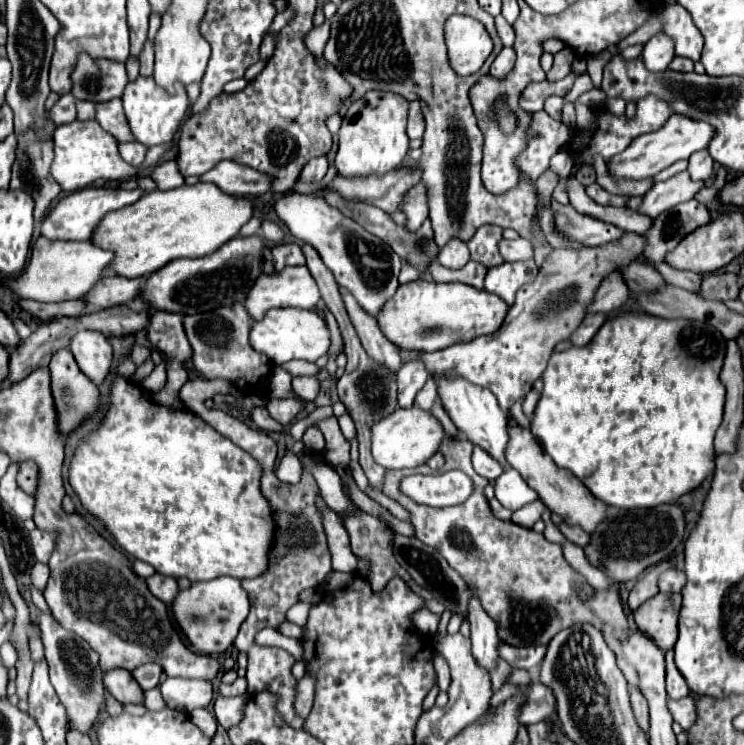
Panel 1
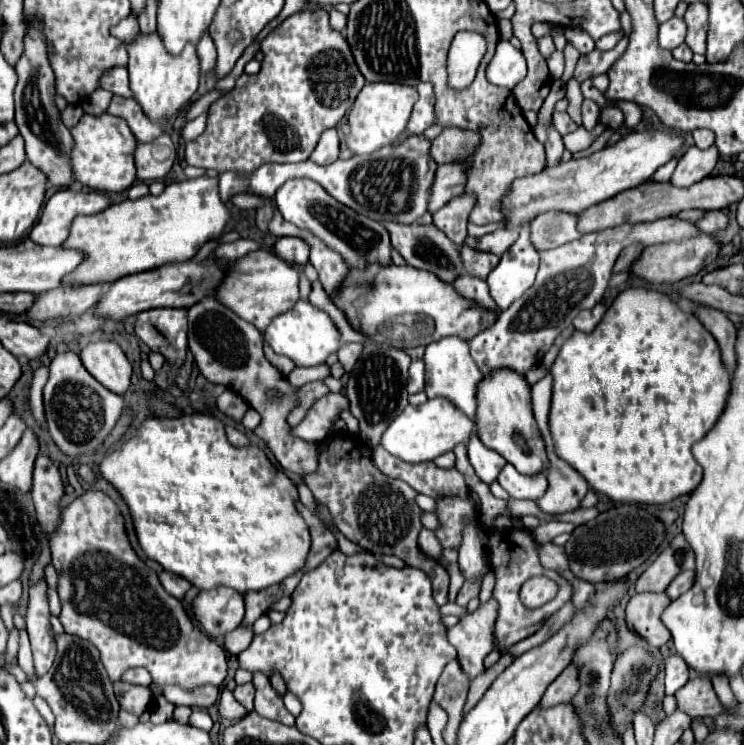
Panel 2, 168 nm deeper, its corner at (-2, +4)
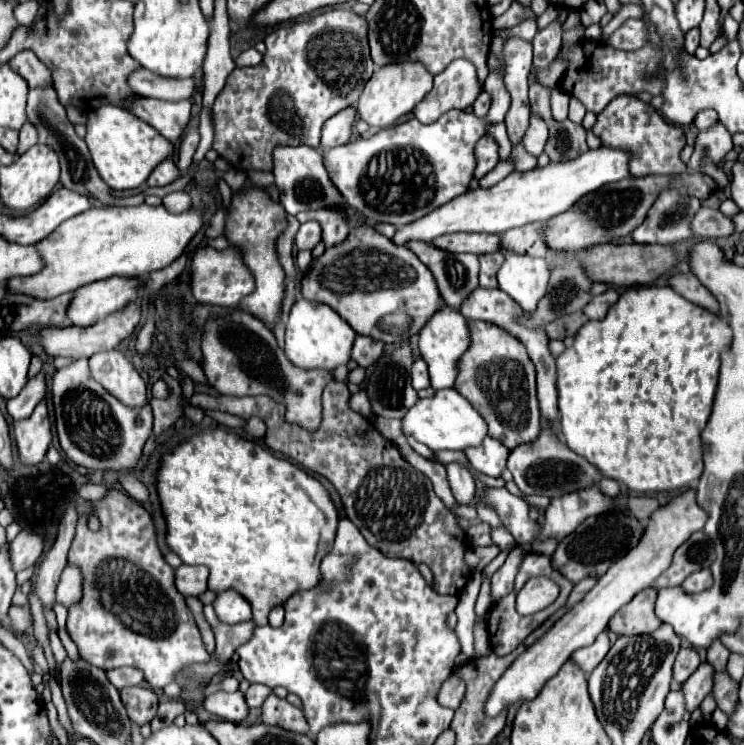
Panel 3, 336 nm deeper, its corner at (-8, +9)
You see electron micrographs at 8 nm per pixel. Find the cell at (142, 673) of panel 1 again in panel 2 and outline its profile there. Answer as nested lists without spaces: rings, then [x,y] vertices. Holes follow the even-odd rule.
[[[133,668],[133,670],[127,670],[125,676],[123,676],[125,682],[131,682],[131,684],[143,684],[143,686],[151,686],[151,674],[147,674],[147,670],[143,668]]]

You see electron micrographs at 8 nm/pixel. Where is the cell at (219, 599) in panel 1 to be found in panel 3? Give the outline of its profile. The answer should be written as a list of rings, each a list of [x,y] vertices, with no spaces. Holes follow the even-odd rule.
[[[225,591],[219,593],[213,601],[213,609],[217,613],[217,619],[227,625],[237,625],[251,619],[251,605],[247,599],[243,599],[237,591]]]

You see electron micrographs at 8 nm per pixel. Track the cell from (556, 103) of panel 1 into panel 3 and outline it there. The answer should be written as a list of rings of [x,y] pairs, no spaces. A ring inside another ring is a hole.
[[[569,119],[561,123],[553,123],[549,127],[549,139],[545,143],[545,153],[549,155],[551,163],[567,161],[573,157],[579,157],[589,147],[585,143],[585,129],[583,125],[577,125]]]

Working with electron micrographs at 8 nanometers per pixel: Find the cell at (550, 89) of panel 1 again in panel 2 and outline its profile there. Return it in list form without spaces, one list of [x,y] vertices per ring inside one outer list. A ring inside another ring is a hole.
[[[623,38],[623,40],[621,40],[613,50],[609,50],[609,52],[599,52],[599,50],[595,48],[593,52],[581,56],[571,78],[581,84],[583,80],[587,80],[587,78],[591,78],[591,76],[605,74],[605,72],[611,68],[611,64],[625,52],[625,46],[627,46],[627,38]]]

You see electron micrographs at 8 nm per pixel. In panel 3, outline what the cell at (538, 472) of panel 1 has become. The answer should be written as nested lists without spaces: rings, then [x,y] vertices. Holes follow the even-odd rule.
[[[469,321],[469,333],[471,345],[461,359],[461,373],[457,373],[455,389],[471,401],[485,419],[489,437],[501,441],[509,449],[525,441],[535,441],[541,431],[541,415],[535,393],[535,365],[529,361],[525,345],[505,329],[485,321]]]

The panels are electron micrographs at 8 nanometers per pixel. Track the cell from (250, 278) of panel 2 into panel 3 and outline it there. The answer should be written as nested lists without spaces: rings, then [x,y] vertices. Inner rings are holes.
[[[201,247],[193,253],[191,259],[191,273],[189,273],[189,287],[193,297],[199,303],[211,303],[221,307],[237,307],[239,301],[255,289],[253,275],[241,261],[241,253],[237,249],[223,249],[217,251],[213,247]]]

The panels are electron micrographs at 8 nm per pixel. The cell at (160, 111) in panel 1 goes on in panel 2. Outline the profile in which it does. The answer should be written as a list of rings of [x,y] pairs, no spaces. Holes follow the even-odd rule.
[[[157,32],[143,36],[139,34],[135,42],[127,44],[129,52],[129,84],[135,102],[141,106],[153,122],[175,118],[193,98],[199,84],[199,58],[195,48],[189,44],[179,56],[171,56]]]

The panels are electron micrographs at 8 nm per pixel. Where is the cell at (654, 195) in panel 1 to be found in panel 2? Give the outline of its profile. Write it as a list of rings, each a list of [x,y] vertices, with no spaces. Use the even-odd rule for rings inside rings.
[[[691,146],[679,158],[679,164],[677,164],[669,184],[673,184],[675,188],[693,186],[695,182],[701,182],[703,178],[707,178],[711,174],[717,160],[719,160],[719,152],[715,146],[711,146],[709,150],[699,150],[697,146]]]

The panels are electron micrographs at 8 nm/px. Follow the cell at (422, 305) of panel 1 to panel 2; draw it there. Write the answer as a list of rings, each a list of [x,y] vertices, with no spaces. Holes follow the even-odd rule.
[[[367,266],[367,270],[349,270],[343,282],[343,292],[335,296],[335,304],[345,312],[349,324],[367,334],[371,340],[389,344],[393,348],[429,346],[441,338],[457,336],[471,340],[497,320],[499,310],[483,310],[469,298],[463,298],[453,286],[435,278],[425,270],[411,266]]]

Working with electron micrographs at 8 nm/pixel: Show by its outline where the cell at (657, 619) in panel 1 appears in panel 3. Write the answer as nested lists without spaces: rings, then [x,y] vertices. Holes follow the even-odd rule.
[[[643,589],[639,591],[625,607],[621,607],[609,621],[609,629],[615,635],[645,635],[653,633],[661,621],[657,619],[653,607],[655,607],[657,591],[655,589]]]

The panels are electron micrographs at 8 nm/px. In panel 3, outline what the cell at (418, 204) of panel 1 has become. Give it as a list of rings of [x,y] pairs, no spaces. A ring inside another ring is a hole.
[[[483,135],[477,141],[475,151],[477,151],[475,177],[481,179],[481,177],[485,177],[485,173],[489,173],[497,165],[497,161],[499,161],[499,145],[491,135]]]

